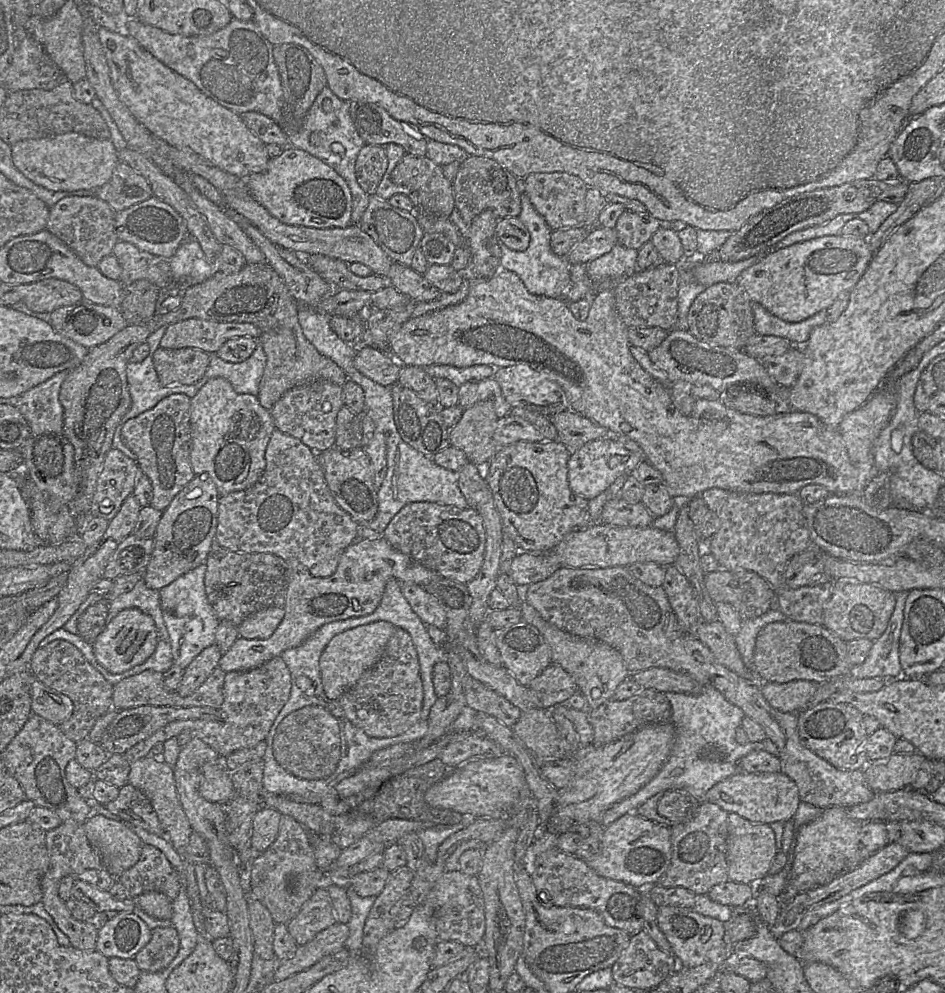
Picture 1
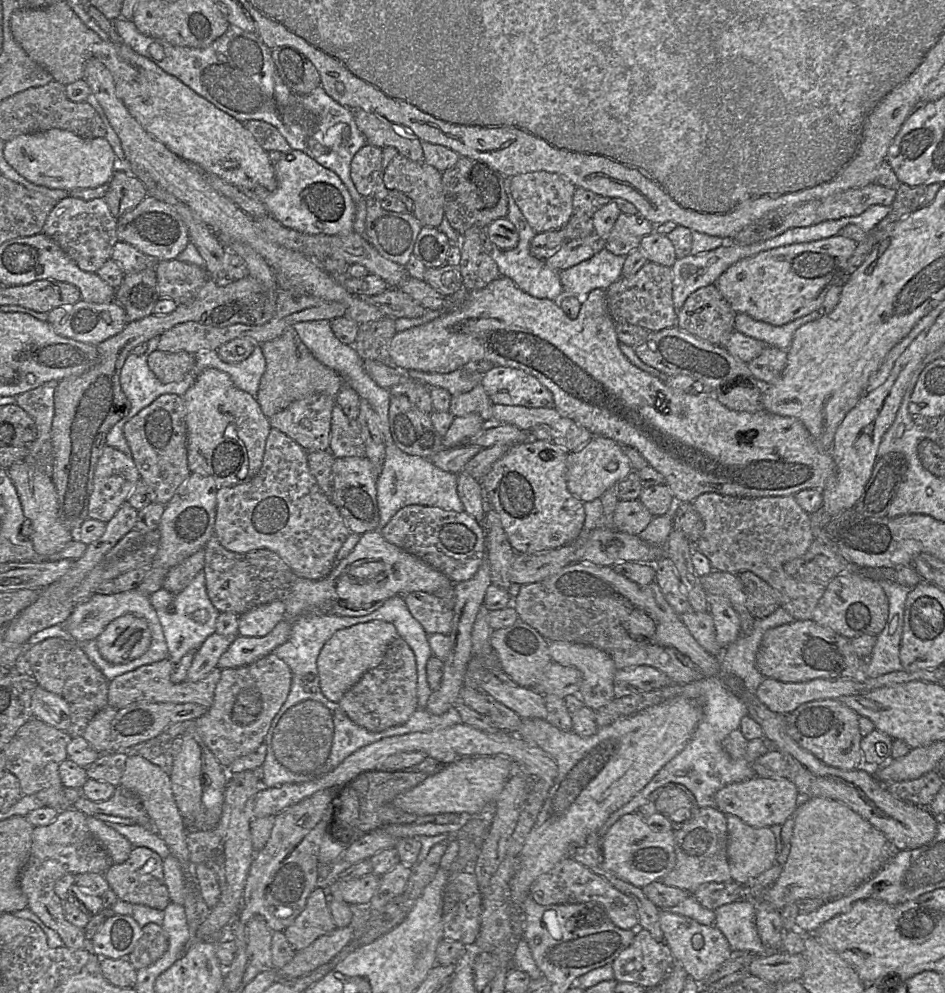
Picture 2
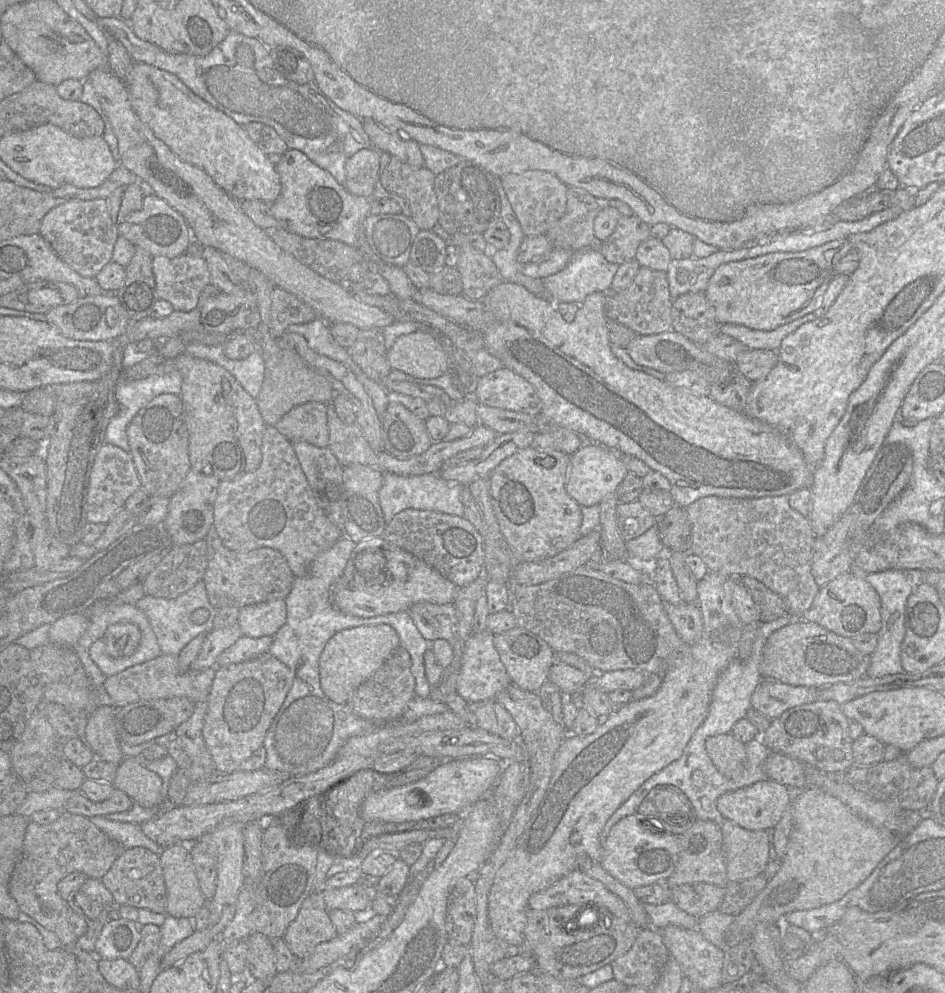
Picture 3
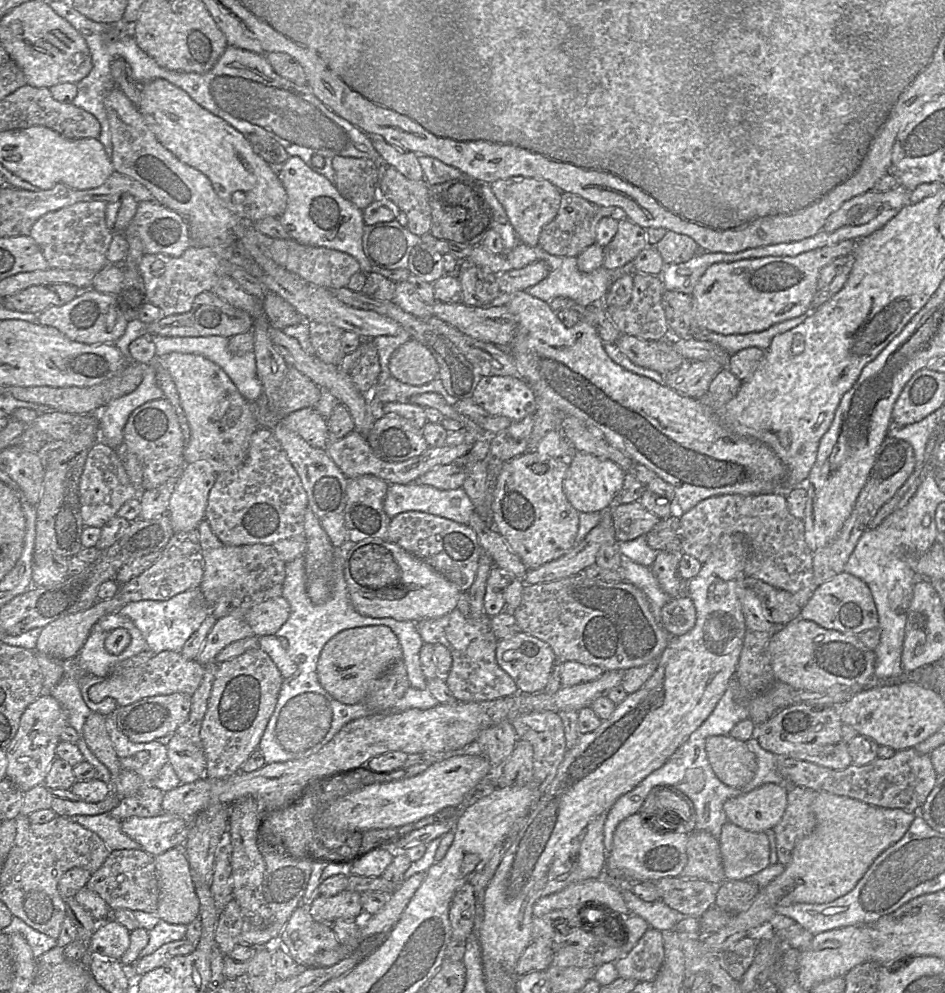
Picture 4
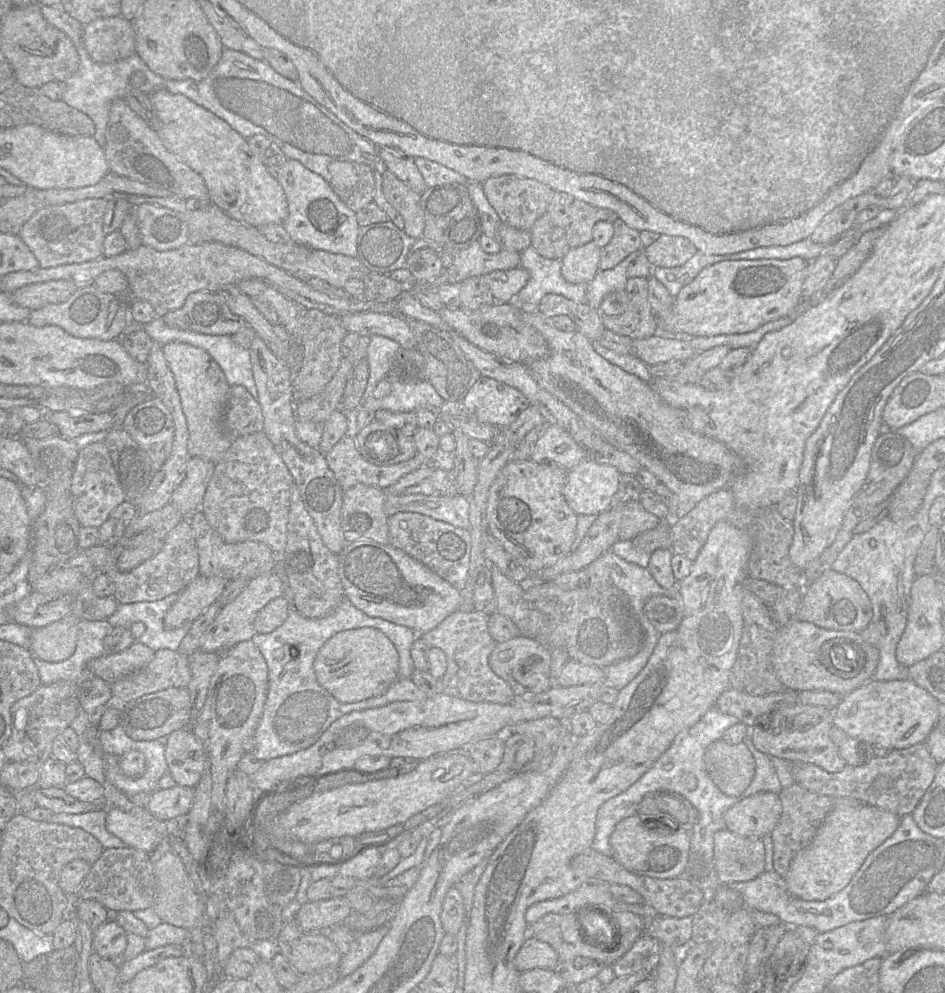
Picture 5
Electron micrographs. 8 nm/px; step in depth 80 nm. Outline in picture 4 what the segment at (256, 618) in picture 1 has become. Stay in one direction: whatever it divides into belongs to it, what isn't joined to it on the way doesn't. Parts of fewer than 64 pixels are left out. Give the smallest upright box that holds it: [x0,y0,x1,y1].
[245,597,289,636]

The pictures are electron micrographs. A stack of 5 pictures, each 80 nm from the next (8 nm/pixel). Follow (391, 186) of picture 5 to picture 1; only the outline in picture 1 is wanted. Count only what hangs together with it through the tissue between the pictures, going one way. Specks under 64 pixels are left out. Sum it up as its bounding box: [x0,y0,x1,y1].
[390,154,454,217]

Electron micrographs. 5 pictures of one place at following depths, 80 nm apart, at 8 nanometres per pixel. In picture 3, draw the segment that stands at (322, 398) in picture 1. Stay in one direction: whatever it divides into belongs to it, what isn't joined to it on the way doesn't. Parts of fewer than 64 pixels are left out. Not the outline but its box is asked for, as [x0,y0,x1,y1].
[274,402,327,448]

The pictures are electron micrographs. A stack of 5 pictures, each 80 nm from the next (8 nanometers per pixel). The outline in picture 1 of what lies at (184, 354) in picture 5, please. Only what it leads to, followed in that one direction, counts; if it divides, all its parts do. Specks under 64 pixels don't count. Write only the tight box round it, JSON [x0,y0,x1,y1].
[190,377,276,496]

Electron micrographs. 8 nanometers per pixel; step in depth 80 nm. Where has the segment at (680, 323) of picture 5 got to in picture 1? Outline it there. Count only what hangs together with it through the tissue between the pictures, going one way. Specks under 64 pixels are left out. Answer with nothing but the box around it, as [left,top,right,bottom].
[736,235,873,322]

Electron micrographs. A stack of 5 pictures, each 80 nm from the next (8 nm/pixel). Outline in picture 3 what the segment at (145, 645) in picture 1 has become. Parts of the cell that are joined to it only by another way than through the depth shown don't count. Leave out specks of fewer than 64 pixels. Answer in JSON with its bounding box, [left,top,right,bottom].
[102,623,141,658]

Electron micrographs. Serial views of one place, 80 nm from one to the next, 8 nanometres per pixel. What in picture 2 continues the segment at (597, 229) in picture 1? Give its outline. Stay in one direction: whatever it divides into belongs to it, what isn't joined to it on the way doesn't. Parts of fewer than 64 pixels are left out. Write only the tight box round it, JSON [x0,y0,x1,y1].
[545,234,605,271]

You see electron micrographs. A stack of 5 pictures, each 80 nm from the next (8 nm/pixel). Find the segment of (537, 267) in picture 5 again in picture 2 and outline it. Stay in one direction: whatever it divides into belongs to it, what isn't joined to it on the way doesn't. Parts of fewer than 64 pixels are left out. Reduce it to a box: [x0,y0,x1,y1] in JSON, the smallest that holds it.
[559,249,626,297]

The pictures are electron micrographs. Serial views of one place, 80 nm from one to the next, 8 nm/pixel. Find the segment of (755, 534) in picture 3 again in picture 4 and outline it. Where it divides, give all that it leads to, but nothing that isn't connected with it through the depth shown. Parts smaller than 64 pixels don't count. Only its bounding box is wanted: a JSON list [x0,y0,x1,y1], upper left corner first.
[679,493,815,607]

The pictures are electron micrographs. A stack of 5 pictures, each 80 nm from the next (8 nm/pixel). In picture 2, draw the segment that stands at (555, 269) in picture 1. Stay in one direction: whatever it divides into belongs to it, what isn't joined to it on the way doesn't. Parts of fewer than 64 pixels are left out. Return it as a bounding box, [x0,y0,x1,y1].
[490,177,564,301]

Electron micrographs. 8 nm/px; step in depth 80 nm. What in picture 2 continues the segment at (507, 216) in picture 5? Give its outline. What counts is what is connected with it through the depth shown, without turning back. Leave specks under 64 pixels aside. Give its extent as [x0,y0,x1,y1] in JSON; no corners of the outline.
[509,171,576,233]

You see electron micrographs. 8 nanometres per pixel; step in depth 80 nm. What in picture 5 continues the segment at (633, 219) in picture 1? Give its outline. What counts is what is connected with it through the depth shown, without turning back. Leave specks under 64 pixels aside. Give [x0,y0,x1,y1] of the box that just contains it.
[599,218,644,270]

